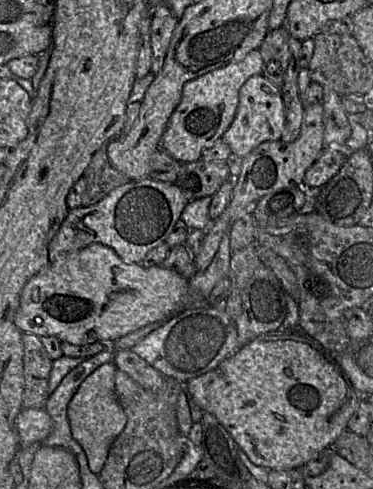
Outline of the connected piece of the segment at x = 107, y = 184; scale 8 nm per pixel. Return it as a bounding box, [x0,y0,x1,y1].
[82,144,131,206]

